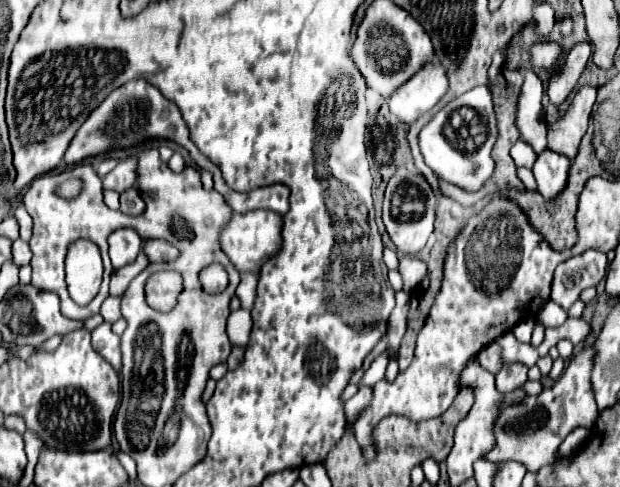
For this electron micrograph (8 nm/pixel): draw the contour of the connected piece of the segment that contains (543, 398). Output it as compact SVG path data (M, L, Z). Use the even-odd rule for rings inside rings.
M591 347L577 353L569 361L565 373L557 379L557 383L543 389L541 395L525 397L519 403L501 405L499 415L493 421L495 447L489 453L485 453L485 459L493 463L519 461L521 465L525 465L527 471L535 471L555 461L559 443L575 427L585 427L587 431L591 431L595 427L595 417L599 417L593 391L591 391L591 381L589 381L593 355L595 351Z

